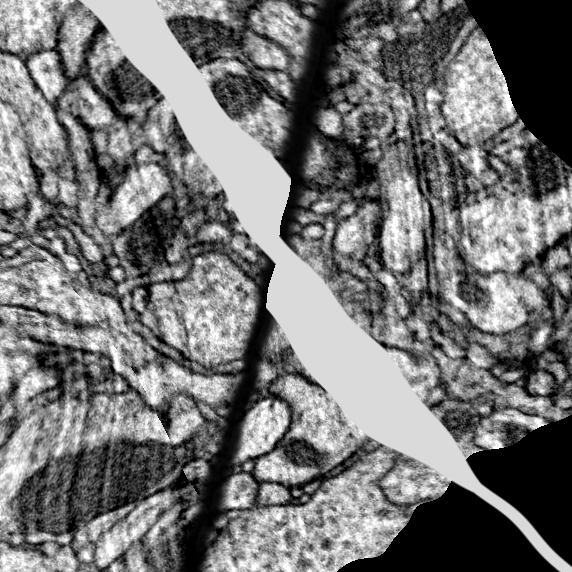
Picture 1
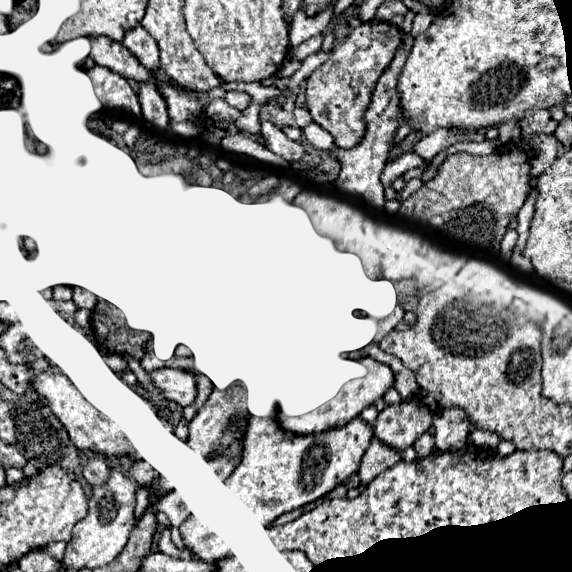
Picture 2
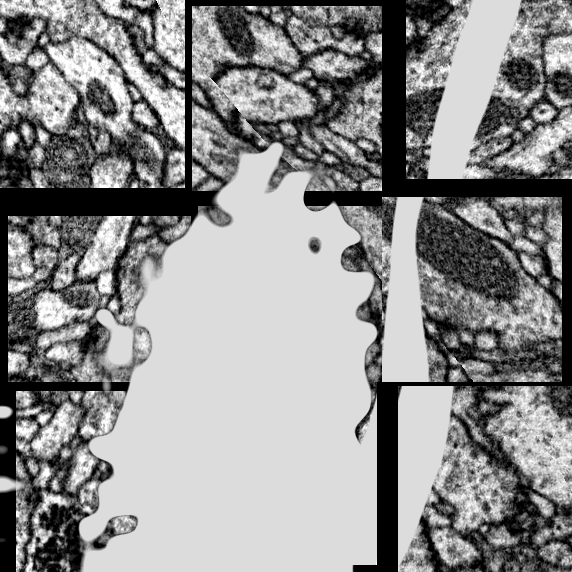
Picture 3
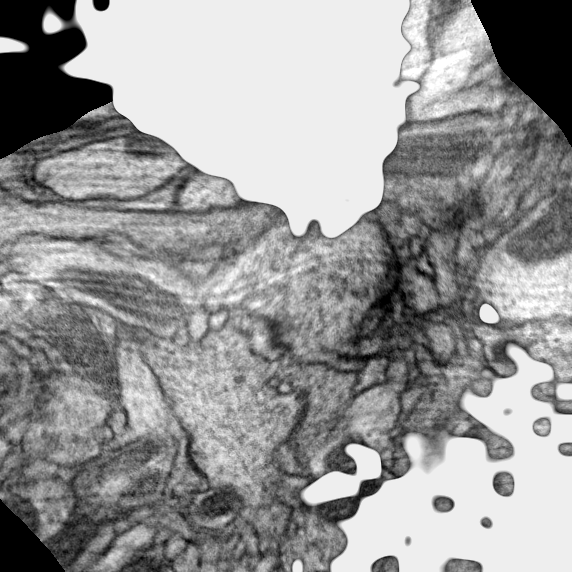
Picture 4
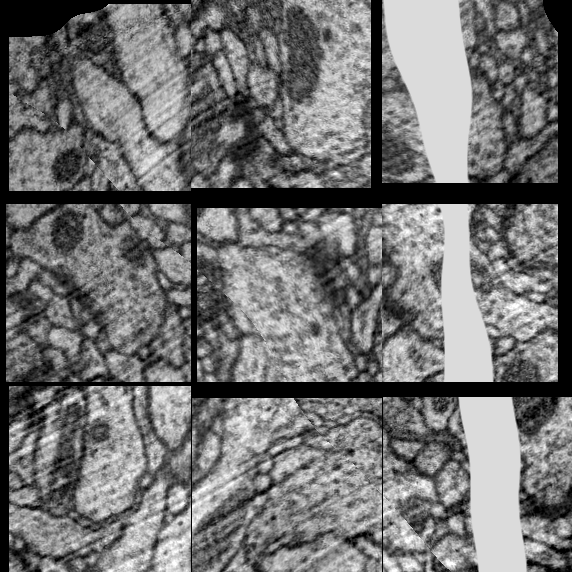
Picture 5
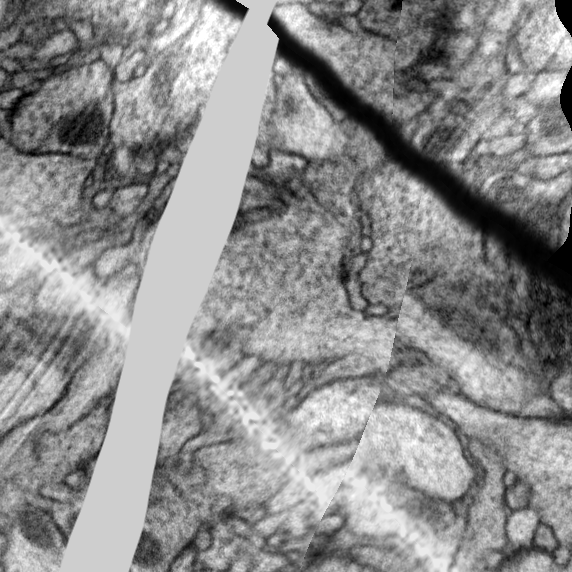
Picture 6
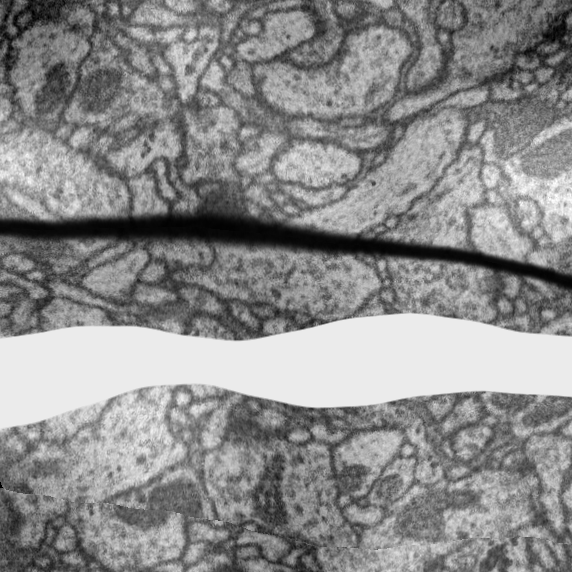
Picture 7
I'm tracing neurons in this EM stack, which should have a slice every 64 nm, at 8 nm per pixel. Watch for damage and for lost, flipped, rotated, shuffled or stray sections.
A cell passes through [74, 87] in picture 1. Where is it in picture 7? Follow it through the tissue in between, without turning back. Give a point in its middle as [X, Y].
[359, 461]

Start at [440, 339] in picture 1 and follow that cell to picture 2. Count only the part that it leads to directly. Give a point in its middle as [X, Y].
[166, 545]

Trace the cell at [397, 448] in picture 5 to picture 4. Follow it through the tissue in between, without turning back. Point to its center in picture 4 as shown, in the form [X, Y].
[286, 460]

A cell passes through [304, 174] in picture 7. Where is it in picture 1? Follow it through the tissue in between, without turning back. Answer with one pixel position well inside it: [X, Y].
[256, 431]

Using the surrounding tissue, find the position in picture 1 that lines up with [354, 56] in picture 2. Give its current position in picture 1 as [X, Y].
[5, 281]

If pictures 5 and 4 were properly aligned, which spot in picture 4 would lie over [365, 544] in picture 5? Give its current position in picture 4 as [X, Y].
[182, 438]

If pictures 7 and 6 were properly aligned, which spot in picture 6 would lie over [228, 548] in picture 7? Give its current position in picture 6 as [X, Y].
[145, 42]

